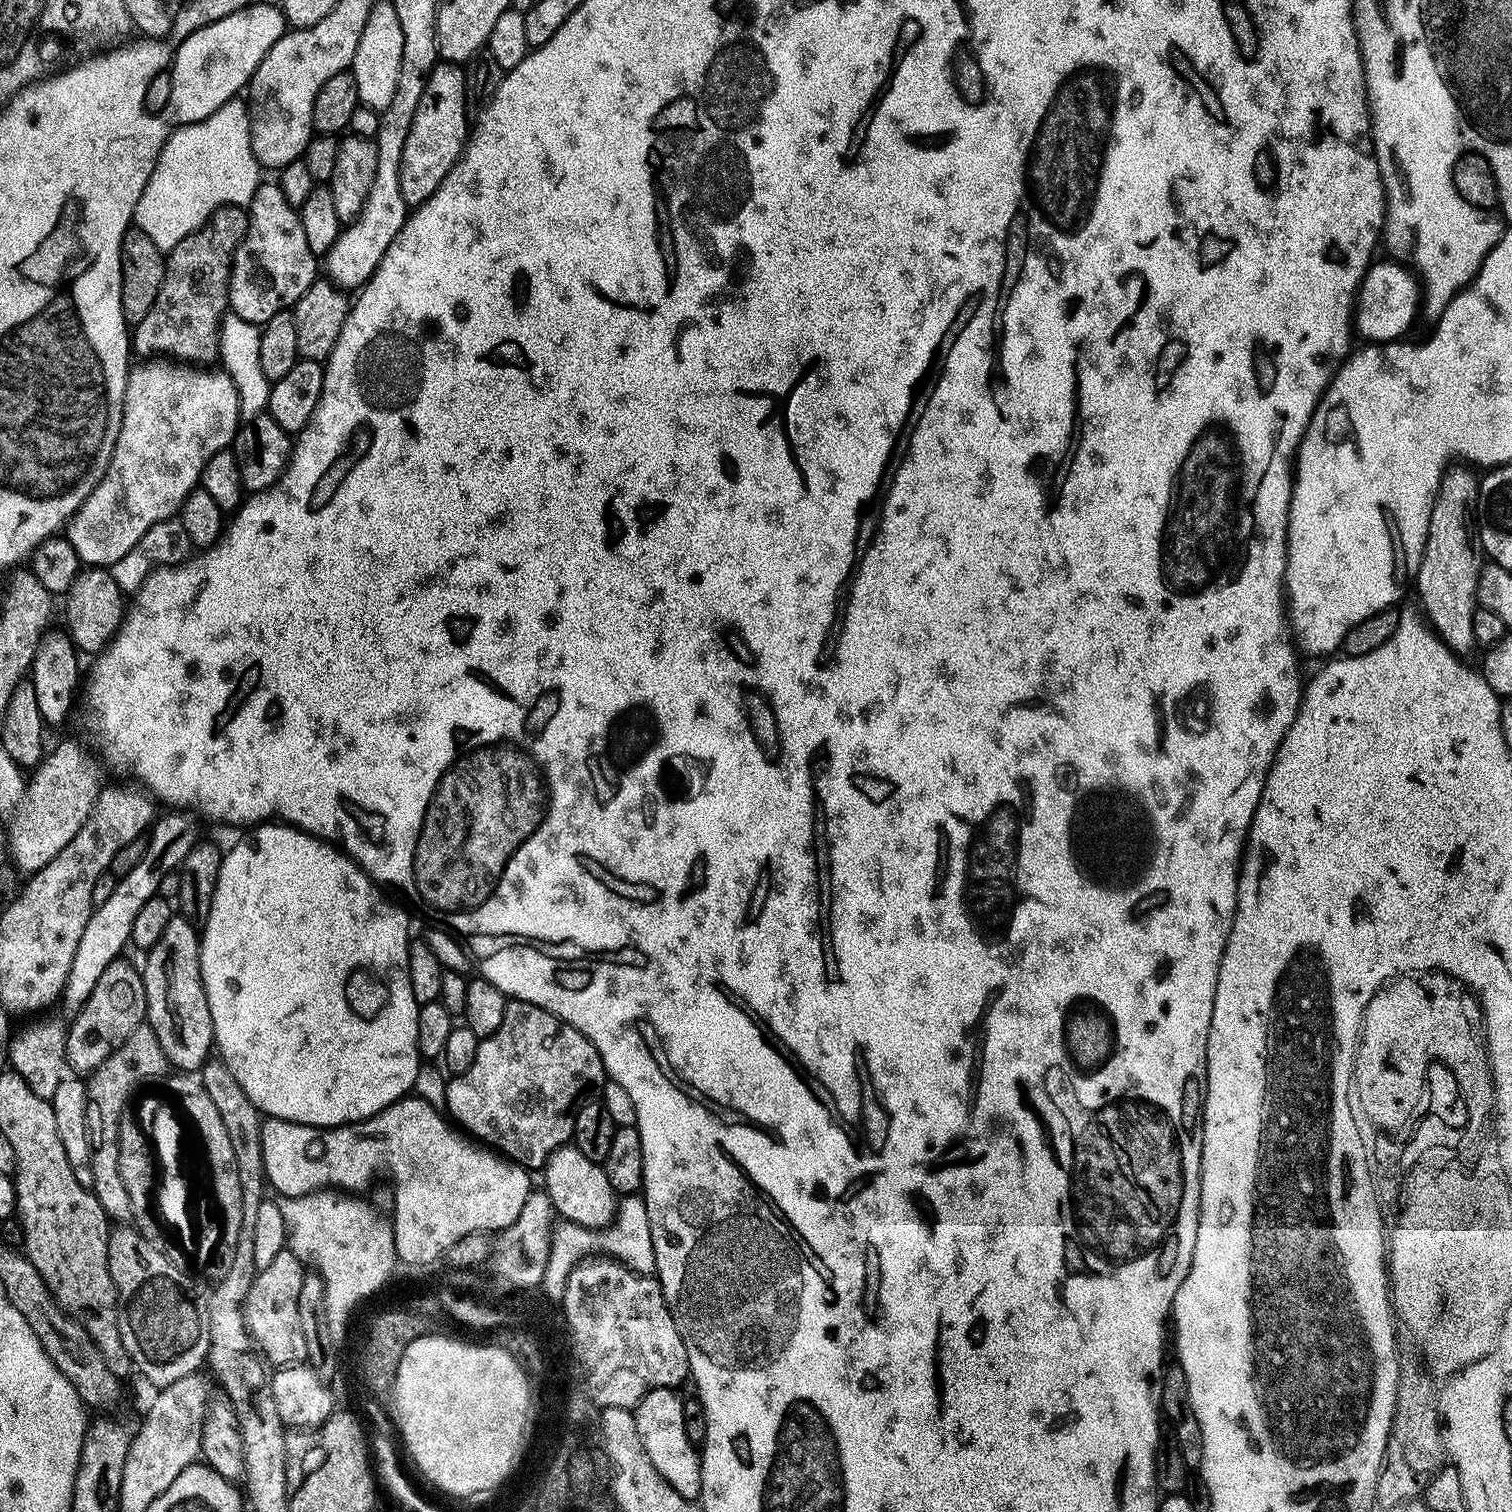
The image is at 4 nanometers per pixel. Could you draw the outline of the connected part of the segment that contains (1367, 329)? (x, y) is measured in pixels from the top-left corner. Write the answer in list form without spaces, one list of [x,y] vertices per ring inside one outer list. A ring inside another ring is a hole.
[[[1395,258],[1377,259],[1369,264],[1360,290],[1356,293],[1354,328],[1374,344],[1399,341],[1408,332],[1408,327],[1416,320],[1416,311],[1422,301],[1422,284],[1417,273]],[[1380,260],[1380,261],[1379,261]]]

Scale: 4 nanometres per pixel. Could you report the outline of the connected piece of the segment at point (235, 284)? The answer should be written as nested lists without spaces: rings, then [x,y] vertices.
[[[274,182],[261,183],[251,203],[246,206],[248,213],[248,233],[238,246],[232,259],[232,272],[228,275],[228,306],[230,312],[250,324],[262,326],[274,314],[291,309],[310,290],[310,286],[318,279],[316,257],[306,242],[306,230],[302,230],[302,218],[297,205],[287,200],[281,185]]]

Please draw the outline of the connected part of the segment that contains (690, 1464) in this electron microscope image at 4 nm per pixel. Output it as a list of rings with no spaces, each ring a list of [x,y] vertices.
[[[655,1388],[647,1392],[634,1409],[636,1429],[638,1438],[642,1438],[642,1450],[646,1450],[650,1462],[654,1462],[654,1470],[658,1470],[658,1474],[662,1474],[662,1478],[666,1478],[666,1482],[670,1482],[670,1486],[682,1494],[682,1498],[696,1502],[702,1490],[701,1453],[686,1436],[683,1422],[685,1401],[678,1393],[670,1388]]]

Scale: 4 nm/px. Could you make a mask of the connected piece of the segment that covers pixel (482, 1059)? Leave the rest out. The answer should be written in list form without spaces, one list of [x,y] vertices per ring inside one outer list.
[[[509,999],[502,1023],[494,1034],[481,1039],[470,1070],[455,1073],[451,1079],[444,1088],[447,1115],[469,1137],[495,1150],[511,1163],[529,1170],[540,1170],[554,1150],[565,1147],[572,1140],[576,1111],[603,1086],[606,1073],[602,1058],[590,1038],[542,1006]]]

